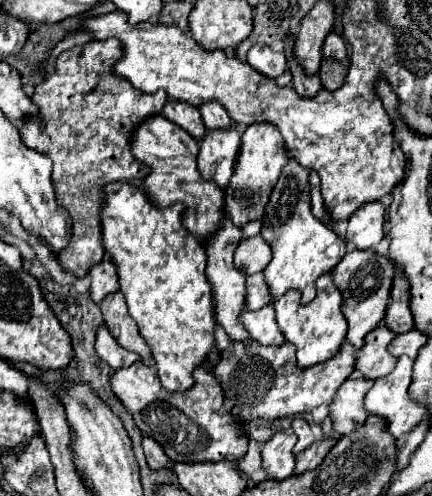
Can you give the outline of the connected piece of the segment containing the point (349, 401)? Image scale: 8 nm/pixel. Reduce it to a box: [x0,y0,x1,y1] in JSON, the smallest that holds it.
[330,378,374,434]

